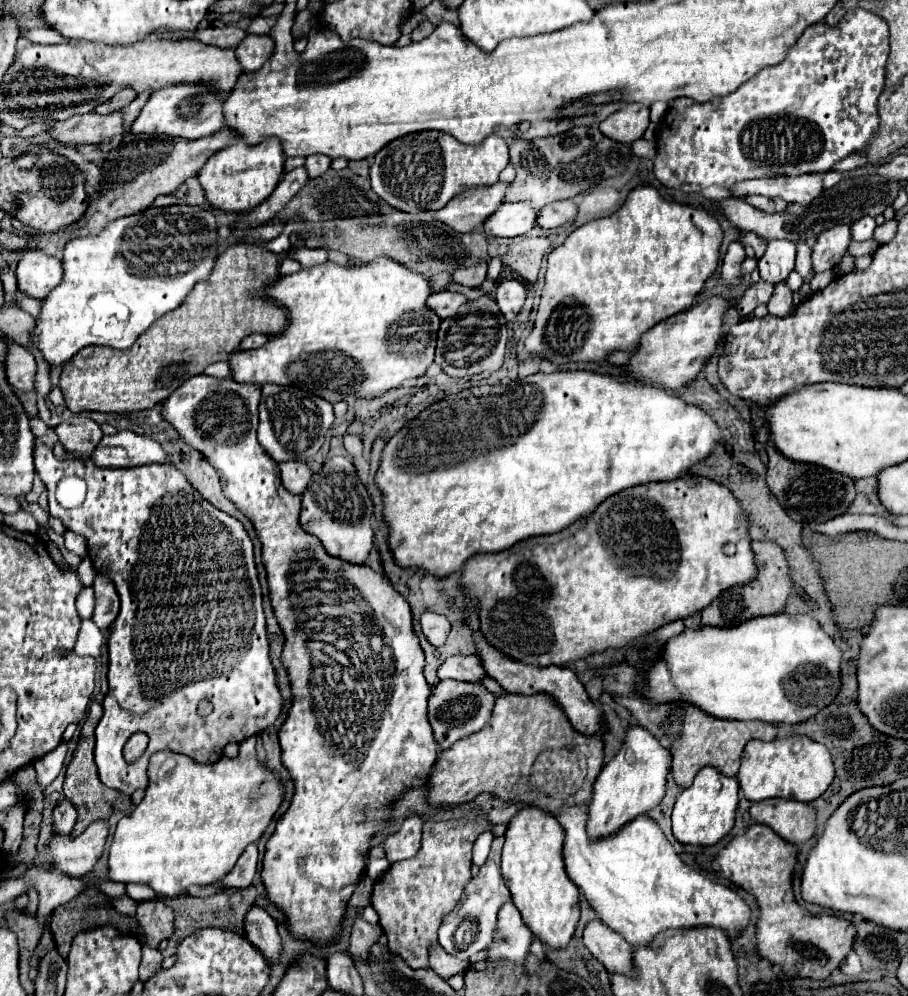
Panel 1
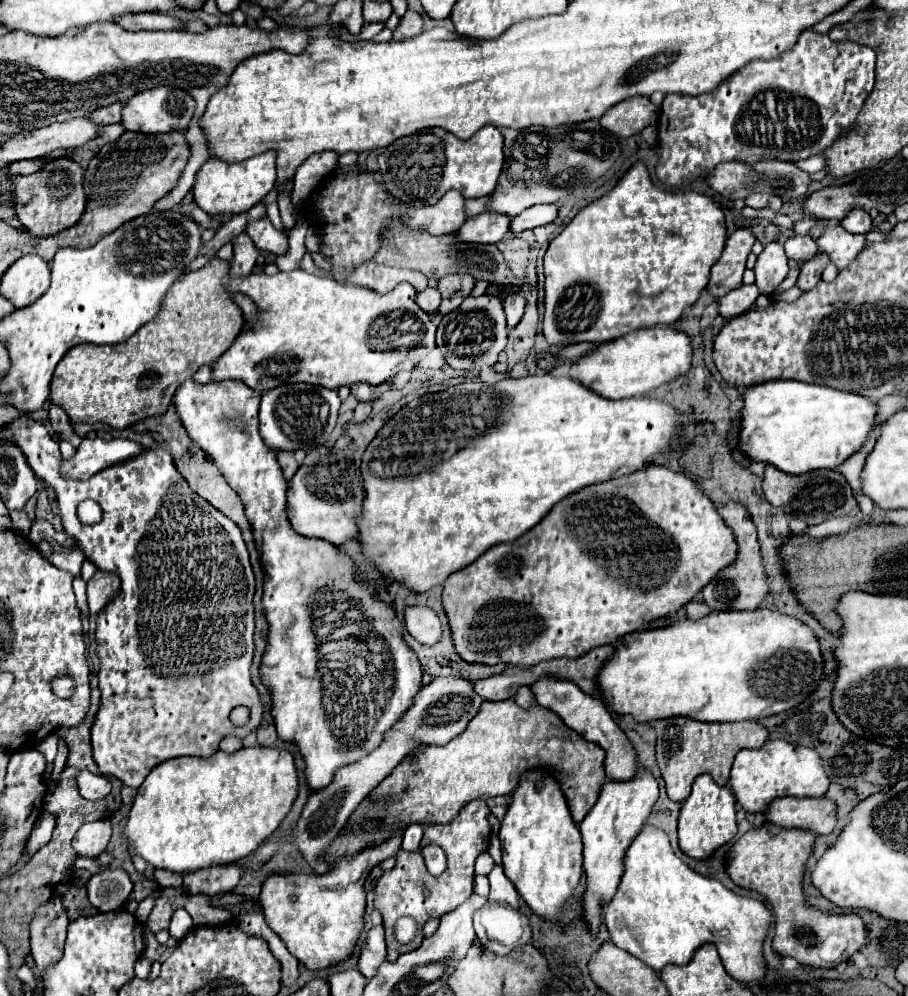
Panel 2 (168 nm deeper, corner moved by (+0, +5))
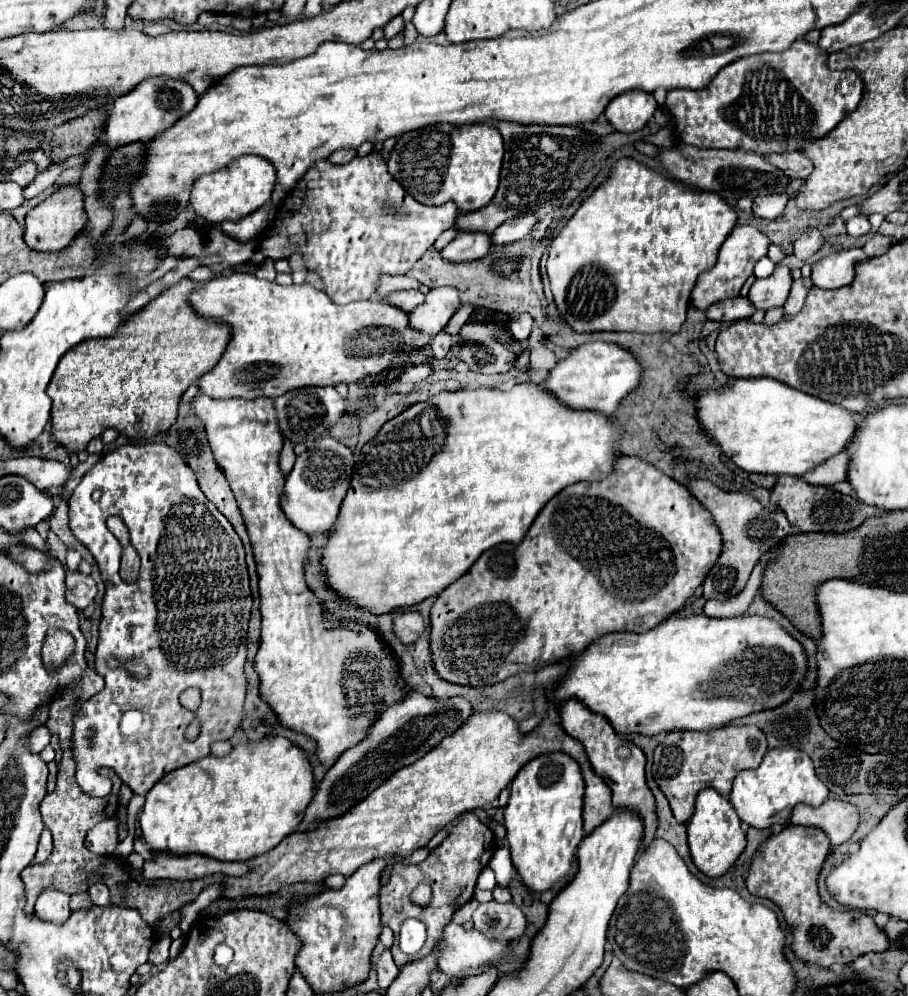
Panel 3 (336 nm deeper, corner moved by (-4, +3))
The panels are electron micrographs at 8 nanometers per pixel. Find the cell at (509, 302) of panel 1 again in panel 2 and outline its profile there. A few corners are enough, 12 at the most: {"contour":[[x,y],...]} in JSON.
{"contour":[[512,293],[504,301],[508,327],[516,327],[524,315],[526,299]]}

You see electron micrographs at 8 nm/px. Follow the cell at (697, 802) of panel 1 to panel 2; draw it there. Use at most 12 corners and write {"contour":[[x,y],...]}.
{"contour":[[700,775],[680,809],[680,849],[708,859],[736,835],[736,799]]}

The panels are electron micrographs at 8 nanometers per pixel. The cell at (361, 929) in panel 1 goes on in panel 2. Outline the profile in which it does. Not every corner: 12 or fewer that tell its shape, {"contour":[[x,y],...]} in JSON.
{"contour":[[372,927],[358,969],[372,979],[386,959],[384,927]]}

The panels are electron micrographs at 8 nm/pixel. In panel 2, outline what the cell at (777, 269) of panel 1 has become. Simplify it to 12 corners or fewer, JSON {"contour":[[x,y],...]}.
{"contour":[[768,243],[758,255],[756,287],[772,295],[788,275],[780,243]]}

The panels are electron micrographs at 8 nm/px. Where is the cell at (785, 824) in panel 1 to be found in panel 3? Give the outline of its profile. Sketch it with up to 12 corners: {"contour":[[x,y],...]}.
{"contour":[[840,799],[798,803],[792,825],[822,829],[832,845],[852,837],[858,809]]}

